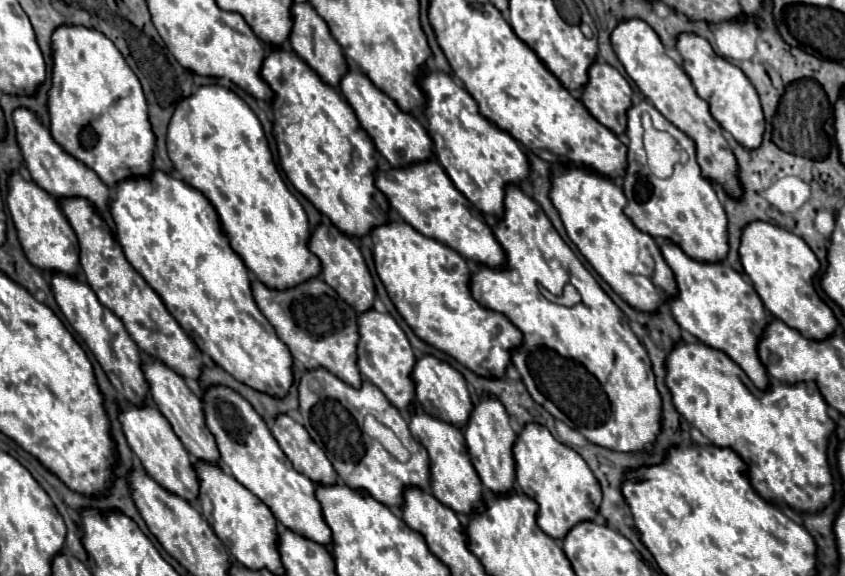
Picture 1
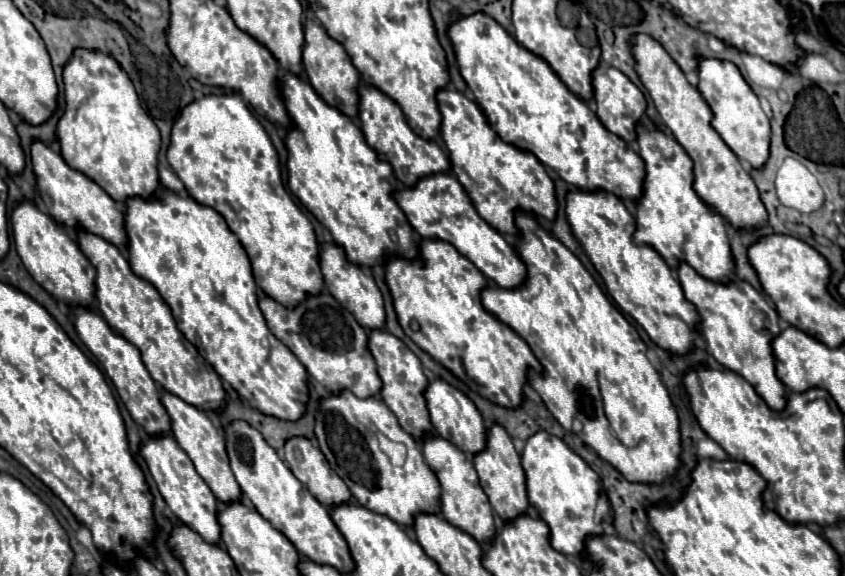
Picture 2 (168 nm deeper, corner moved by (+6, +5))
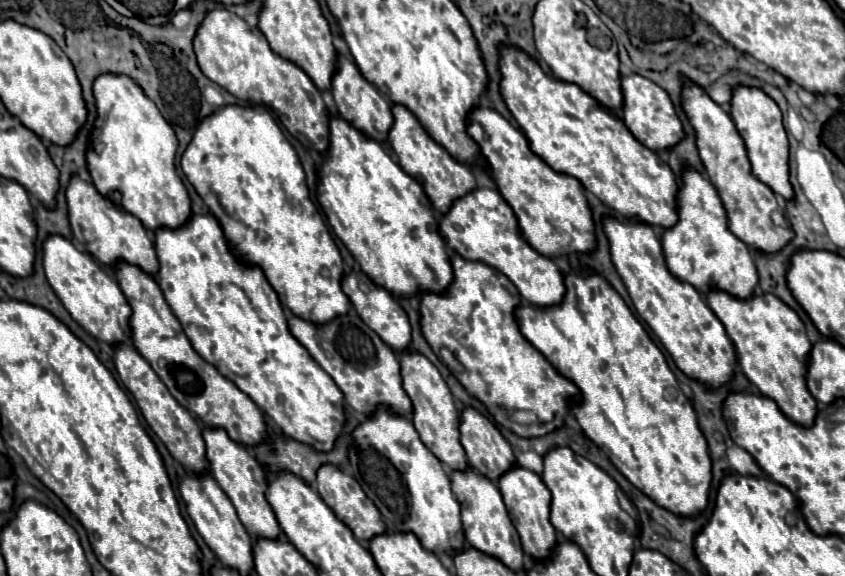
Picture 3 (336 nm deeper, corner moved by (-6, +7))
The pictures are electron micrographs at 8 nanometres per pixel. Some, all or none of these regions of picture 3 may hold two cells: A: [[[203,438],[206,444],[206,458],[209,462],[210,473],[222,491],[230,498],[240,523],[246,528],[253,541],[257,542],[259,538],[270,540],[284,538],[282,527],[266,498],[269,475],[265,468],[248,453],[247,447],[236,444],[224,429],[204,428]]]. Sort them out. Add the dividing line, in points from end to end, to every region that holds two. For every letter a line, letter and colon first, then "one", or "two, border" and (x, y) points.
A: one

